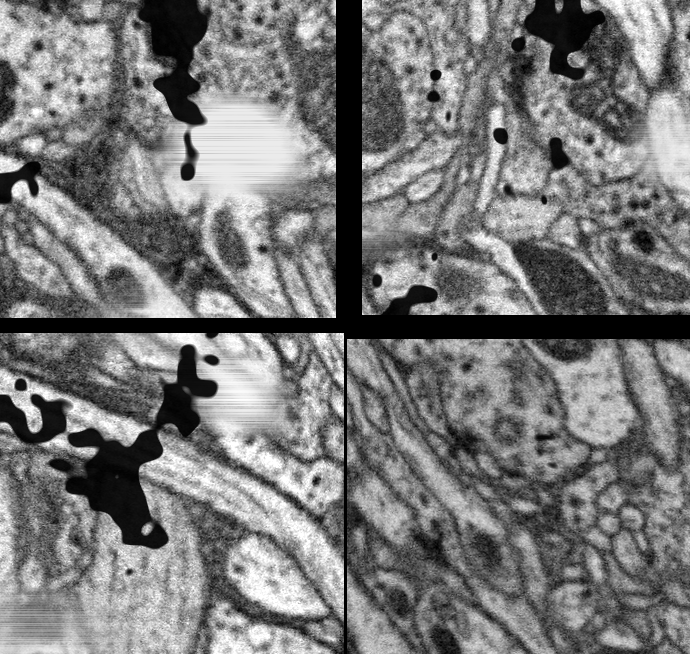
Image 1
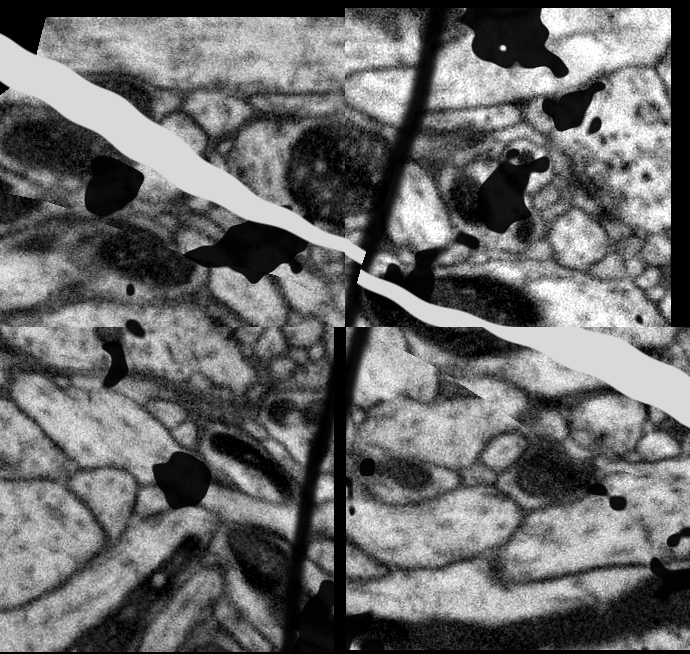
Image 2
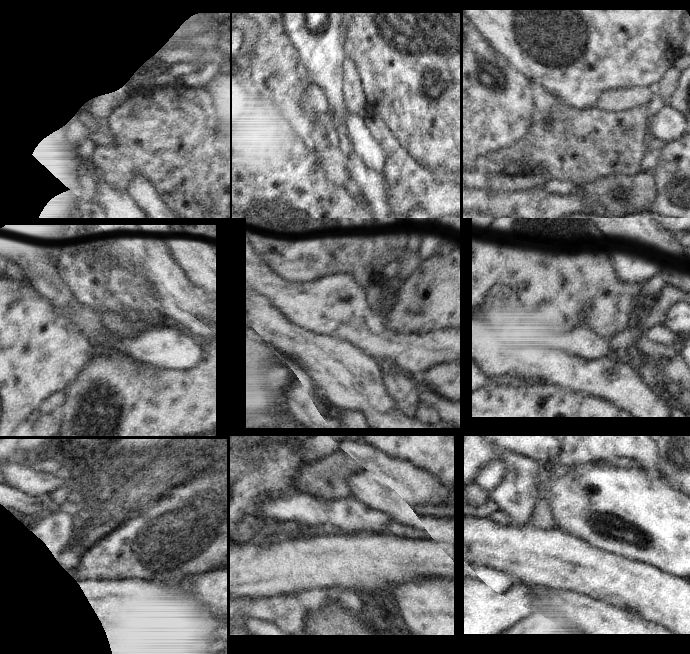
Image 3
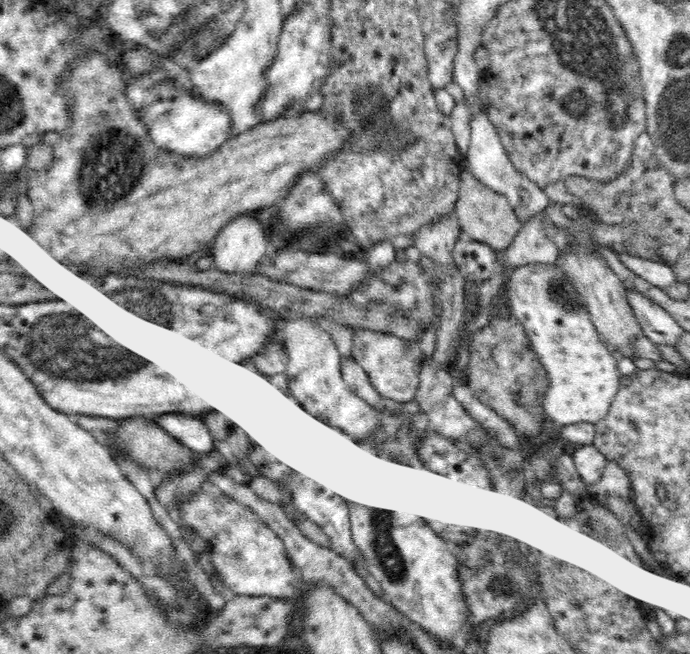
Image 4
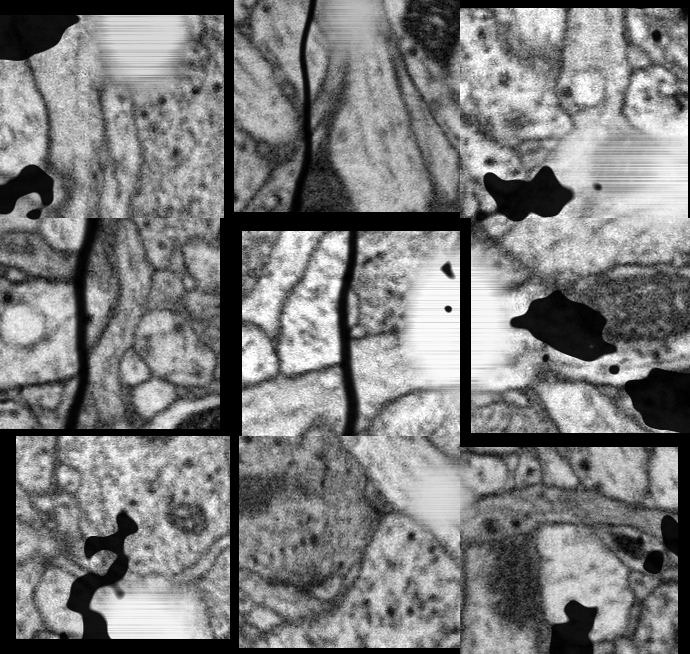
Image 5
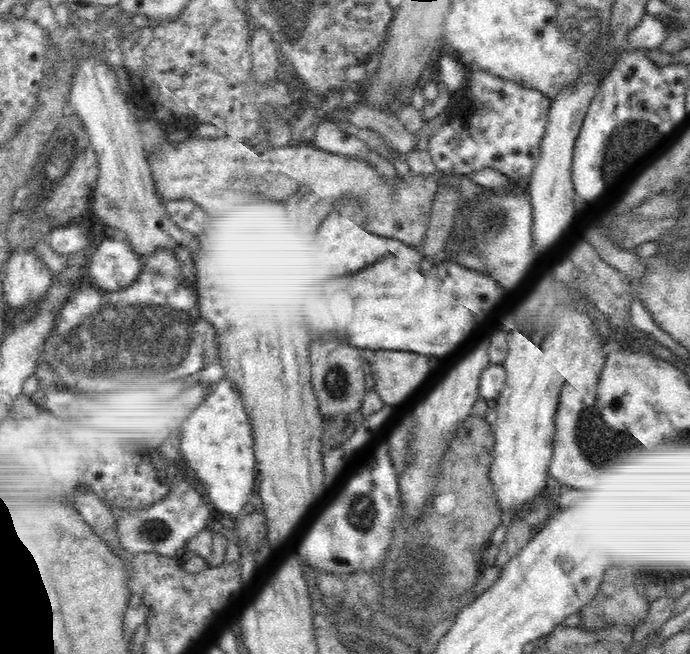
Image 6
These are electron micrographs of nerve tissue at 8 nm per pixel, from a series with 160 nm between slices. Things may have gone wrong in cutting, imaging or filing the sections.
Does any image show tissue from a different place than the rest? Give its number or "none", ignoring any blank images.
2

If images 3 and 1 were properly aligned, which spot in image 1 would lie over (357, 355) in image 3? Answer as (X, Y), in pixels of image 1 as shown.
(284, 291)

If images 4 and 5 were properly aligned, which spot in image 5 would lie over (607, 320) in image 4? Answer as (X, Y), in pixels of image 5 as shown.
(641, 524)

